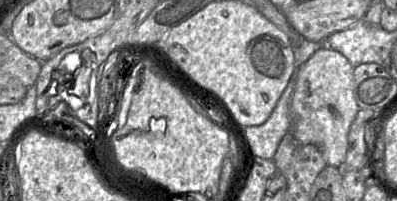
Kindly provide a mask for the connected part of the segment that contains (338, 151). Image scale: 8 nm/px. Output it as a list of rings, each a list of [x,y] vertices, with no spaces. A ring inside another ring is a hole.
[[[320,48],[299,67],[290,105],[290,130],[302,144],[319,148],[328,166],[339,167],[346,159],[348,133],[359,106],[354,97],[354,67],[341,53]]]

